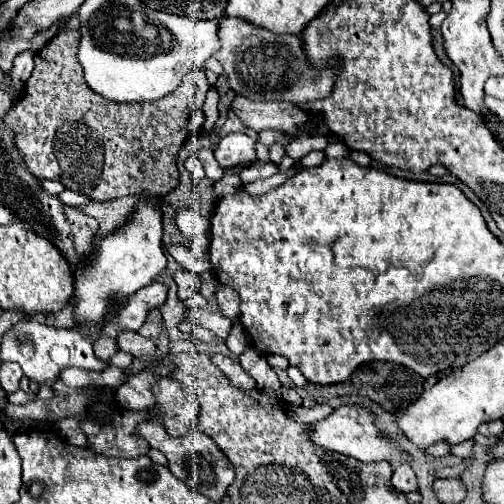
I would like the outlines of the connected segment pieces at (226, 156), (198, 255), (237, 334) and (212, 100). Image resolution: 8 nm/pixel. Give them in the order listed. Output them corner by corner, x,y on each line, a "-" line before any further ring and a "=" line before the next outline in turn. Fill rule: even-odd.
228,133
220,139
214,157
224,169
242,163
254,163
256,161
254,139
248,137
246,133
=
170,247
168,253
186,269
194,271
196,275
204,273
210,269
208,263
208,251
200,247
=
234,321
232,331
230,331
228,339
226,339
226,345
228,345
228,349
230,349
232,353
236,353
236,355
242,355
242,353
248,349
248,345
250,345
248,333
244,331
244,327
242,327
240,321
=
212,87
208,91
208,97
206,97
206,103
204,103
204,113
206,113
206,129
212,129
212,125
216,123
218,119
218,91
216,87

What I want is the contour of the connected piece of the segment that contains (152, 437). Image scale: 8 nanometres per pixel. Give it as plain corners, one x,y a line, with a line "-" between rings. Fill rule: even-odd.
146,419
140,427
136,427
136,435
144,437
150,443
150,447
160,449
166,455
166,459
168,459
168,469
180,481
184,481
190,489
210,497
214,503
220,503
220,499
226,495
226,489
228,489
228,485
234,479
234,469
232,469
230,461
226,459
226,455
216,447
216,443
208,435
204,435
202,431
192,429
192,431
188,431
188,435
172,439
160,427
160,419
156,419
156,421

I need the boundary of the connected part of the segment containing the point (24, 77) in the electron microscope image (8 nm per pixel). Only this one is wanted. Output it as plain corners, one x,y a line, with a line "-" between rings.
22,51
16,59
14,59
14,69
12,69
12,85
16,87
18,95
24,91
24,83
28,81
30,73
34,69
34,51

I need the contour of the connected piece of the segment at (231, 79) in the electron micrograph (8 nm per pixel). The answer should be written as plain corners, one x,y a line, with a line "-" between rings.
224,17
218,29
222,49
216,59
222,63
230,87
246,99
286,101
294,105
312,103
332,95
334,81
342,71
340,57
330,59
326,65
316,67
310,63
302,37
296,35
272,35
264,27
256,27
244,19

